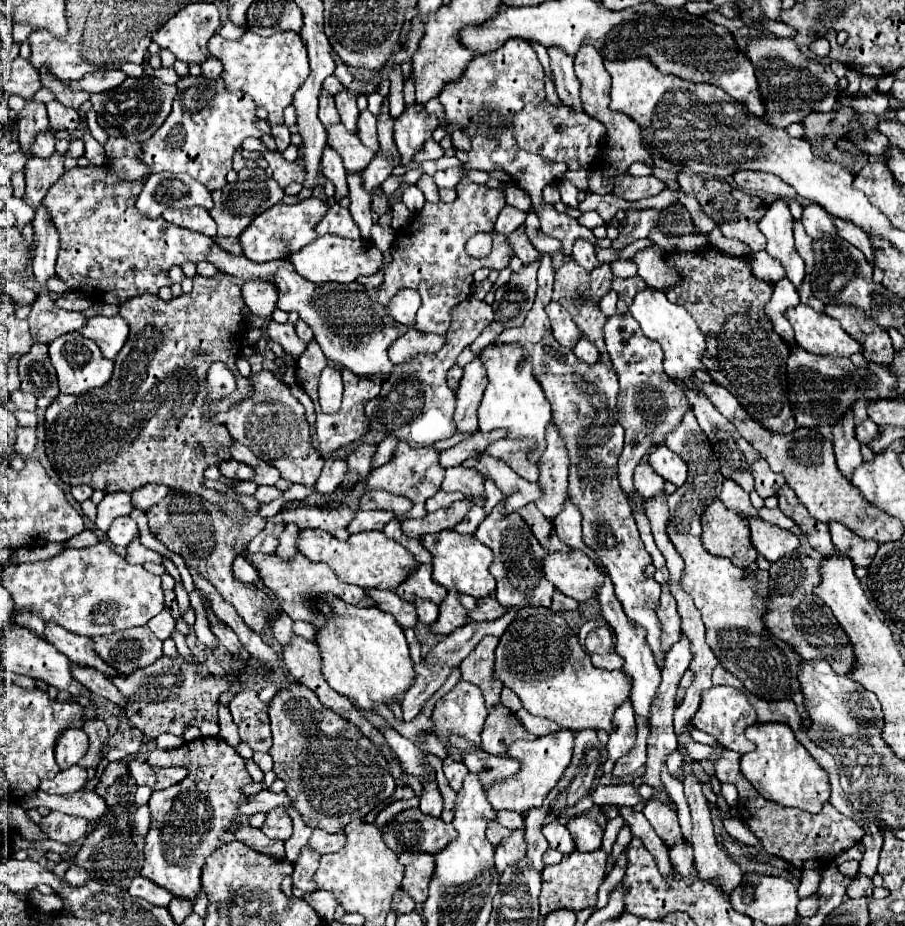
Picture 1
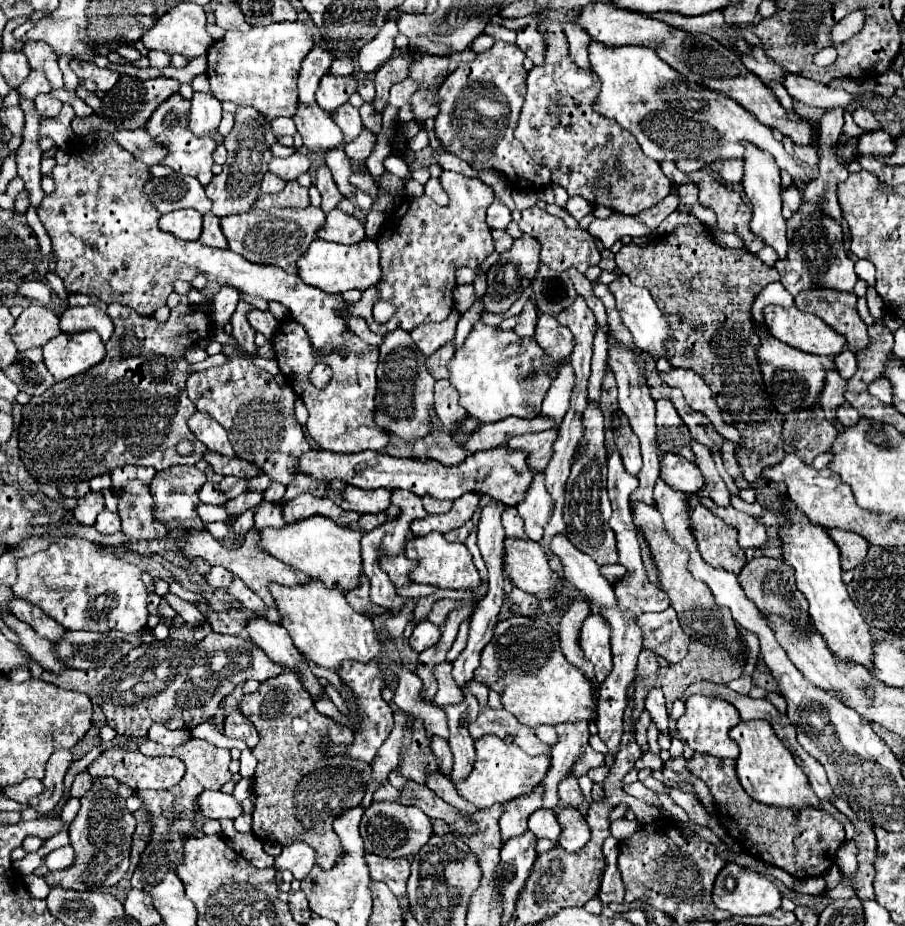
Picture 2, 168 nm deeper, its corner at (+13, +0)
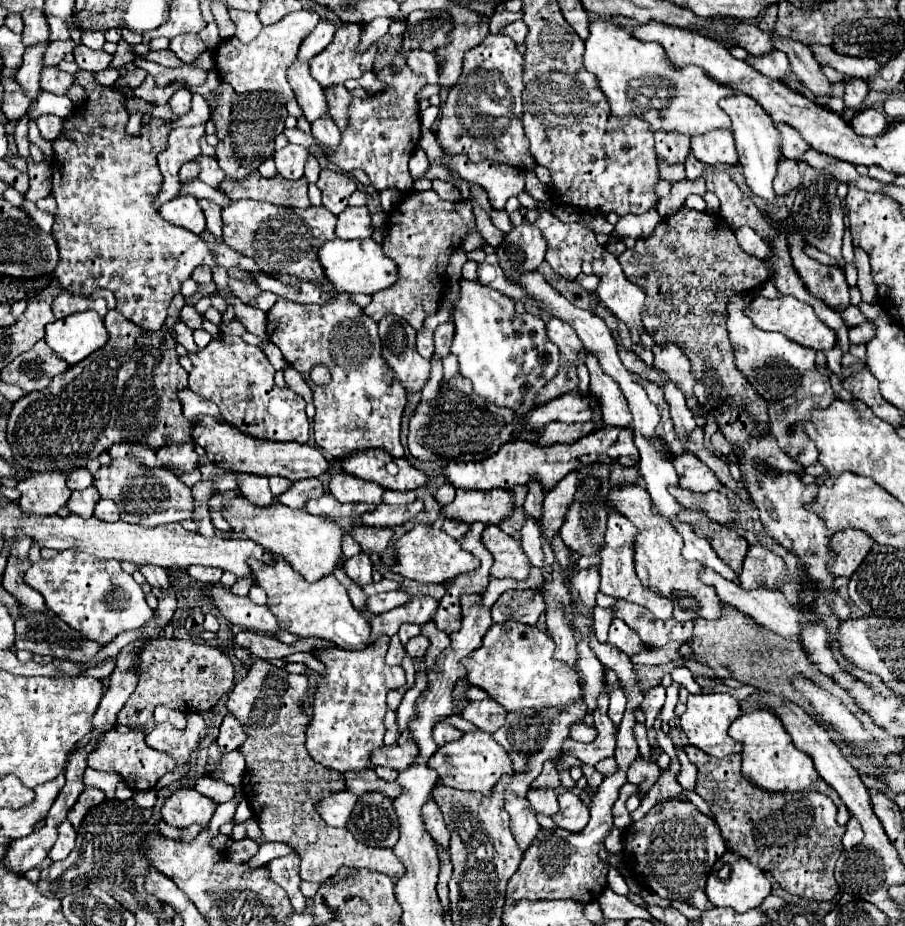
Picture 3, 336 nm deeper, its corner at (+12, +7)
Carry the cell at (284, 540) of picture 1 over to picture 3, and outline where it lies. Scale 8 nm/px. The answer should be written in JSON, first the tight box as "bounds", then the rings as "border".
{"bounds":[234,474,274,506],"border":[[[234,474],[238,488],[242,496],[246,496],[252,504],[260,506],[270,506],[274,502],[274,496],[268,488],[268,478],[266,476],[246,476],[246,474]]]}

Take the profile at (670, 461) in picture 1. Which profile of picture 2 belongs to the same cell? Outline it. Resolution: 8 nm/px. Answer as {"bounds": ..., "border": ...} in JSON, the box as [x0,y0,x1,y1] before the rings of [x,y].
{"bounds":[661,453,703,493],"border":[[[665,453],[661,457],[661,477],[667,485],[683,493],[693,493],[703,487],[701,471],[687,459],[673,453]]]}

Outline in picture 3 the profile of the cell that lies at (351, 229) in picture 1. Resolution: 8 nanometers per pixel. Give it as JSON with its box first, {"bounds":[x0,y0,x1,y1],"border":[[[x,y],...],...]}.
{"bounds":[336,208,374,240],"border":[[[346,208],[338,216],[336,236],[342,240],[354,240],[354,238],[370,238],[374,232],[372,228],[372,216],[368,208]]]}

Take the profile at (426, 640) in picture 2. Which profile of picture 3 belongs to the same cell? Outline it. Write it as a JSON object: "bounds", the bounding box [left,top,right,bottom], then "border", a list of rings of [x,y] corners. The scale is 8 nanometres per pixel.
{"bounds":[406,636,428,660],"border":[[[416,636],[412,638],[408,644],[406,644],[406,652],[414,658],[414,660],[420,660],[428,650],[428,642],[426,642],[426,636]]]}

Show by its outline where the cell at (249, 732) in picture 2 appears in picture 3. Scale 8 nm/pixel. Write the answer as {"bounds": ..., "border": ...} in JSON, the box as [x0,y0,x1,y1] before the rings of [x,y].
{"bounds":[216,714,246,754],"border":[[[228,714],[220,726],[220,734],[216,738],[216,746],[222,754],[228,754],[236,748],[240,748],[240,744],[246,740],[246,732],[242,730],[242,724],[232,716]]]}

